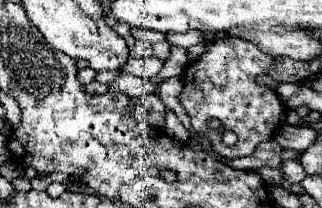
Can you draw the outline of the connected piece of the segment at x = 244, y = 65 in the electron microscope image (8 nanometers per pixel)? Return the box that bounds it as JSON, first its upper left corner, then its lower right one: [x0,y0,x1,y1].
[180,36,284,158]

